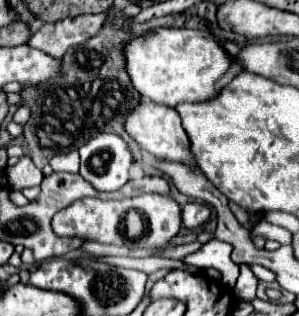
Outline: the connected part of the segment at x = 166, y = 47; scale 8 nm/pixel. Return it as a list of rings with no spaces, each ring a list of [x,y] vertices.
[[[156,28],[146,32],[128,42],[128,46],[122,48],[122,56],[126,58],[126,72],[130,74],[132,86],[142,100],[164,106],[210,100],[226,86],[226,82],[242,72],[242,66],[224,52],[210,32],[190,28]]]

